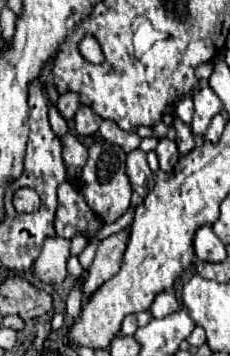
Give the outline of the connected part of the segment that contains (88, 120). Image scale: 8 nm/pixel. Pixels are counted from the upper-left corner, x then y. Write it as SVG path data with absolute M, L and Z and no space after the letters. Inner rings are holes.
M82 105L82 107L76 111L74 127L76 127L76 133L78 133L78 135L96 135L100 123L102 123L102 119L100 119L90 107Z

